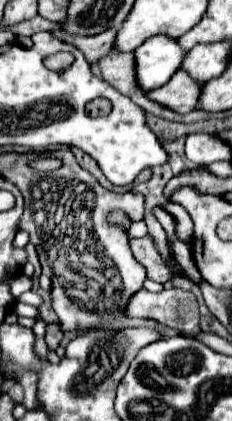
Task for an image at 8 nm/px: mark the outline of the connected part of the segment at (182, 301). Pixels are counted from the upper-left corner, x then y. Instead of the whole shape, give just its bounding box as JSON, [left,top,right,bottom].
[124,288,200,336]

